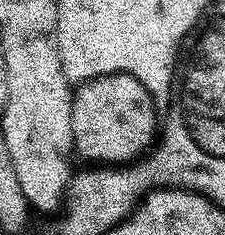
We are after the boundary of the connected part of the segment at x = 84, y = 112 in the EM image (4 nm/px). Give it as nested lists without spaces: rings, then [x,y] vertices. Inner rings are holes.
[[[103,73],[83,81],[86,82],[79,89],[77,86],[73,90],[74,153],[87,157],[90,160],[87,162],[101,163],[106,167],[117,167],[141,158],[156,137],[156,104],[149,91],[138,79],[126,73]]]

